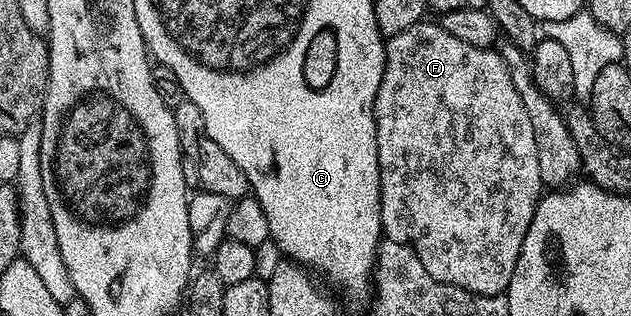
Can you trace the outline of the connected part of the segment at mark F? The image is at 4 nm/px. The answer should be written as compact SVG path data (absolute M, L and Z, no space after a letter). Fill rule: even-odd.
M429 19L418 21L417 24L399 31L394 37L385 41L385 70L383 79L379 83L379 91L373 98L373 118L377 124L377 158L381 176L381 228L384 236L390 241L410 245L415 255L419 255L419 263L427 267L427 275L431 275L436 281L484 297L502 296L511 283L511 275L515 271L523 239L527 235L527 227L535 215L537 202L543 196L543 186L539 175L535 131L531 131L531 119L527 119L527 107L523 107L523 99L519 99L519 91L515 91L511 71L501 58L500 52L492 48L471 47L471 43L455 39L455 35L442 29L440 24L433 22L432 25Z

